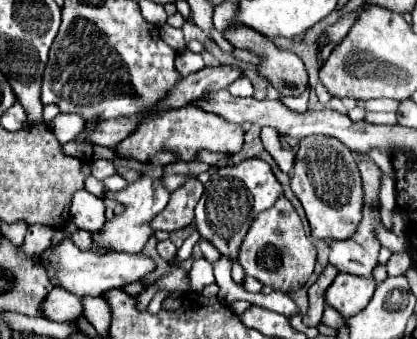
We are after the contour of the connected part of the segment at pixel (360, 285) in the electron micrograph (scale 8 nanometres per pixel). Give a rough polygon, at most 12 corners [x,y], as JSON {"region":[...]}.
{"region":[[340,273],[326,303],[344,319],[374,295],[374,279]]}

